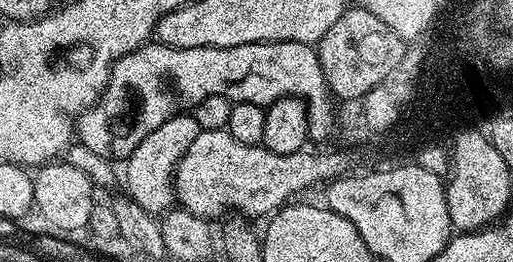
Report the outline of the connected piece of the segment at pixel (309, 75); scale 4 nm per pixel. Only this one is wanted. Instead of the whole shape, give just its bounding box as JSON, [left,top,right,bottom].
[77,41,337,159]

